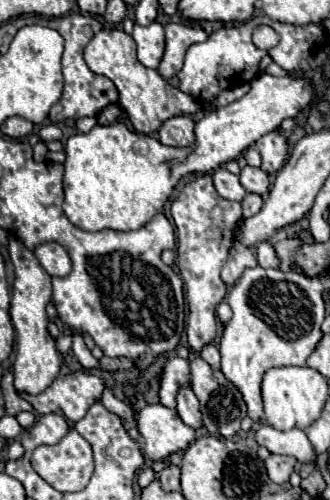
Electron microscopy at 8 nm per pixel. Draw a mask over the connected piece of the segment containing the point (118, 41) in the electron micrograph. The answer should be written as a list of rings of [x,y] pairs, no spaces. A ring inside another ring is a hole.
[[[108,28],[108,30],[100,30],[98,34],[94,34],[88,46],[84,48],[84,60],[92,72],[102,74],[116,84],[120,92],[120,104],[124,106],[136,132],[154,134],[164,120],[178,116],[178,114],[194,114],[200,110],[200,106],[188,94],[170,86],[158,74],[158,70],[150,70],[138,62],[136,44],[132,36],[120,28]]]

